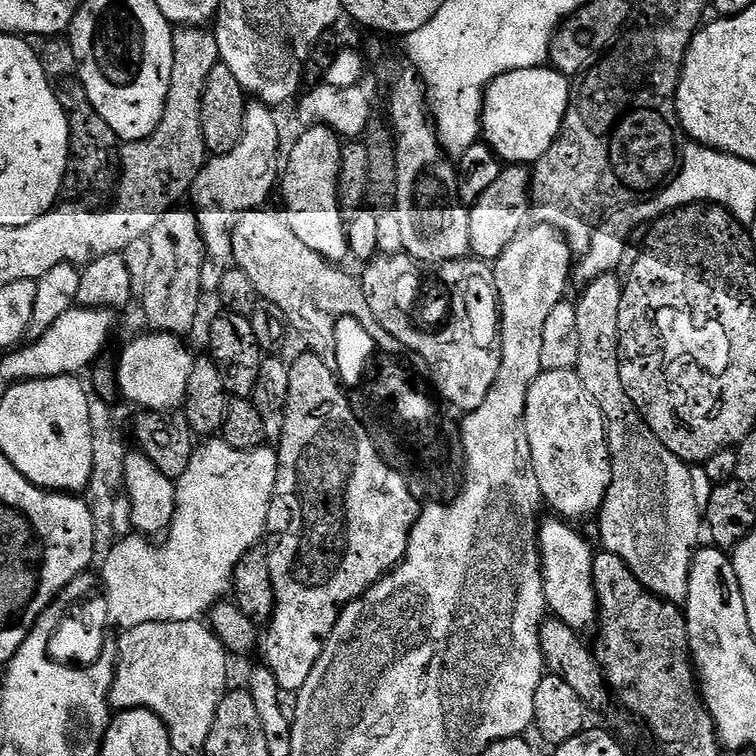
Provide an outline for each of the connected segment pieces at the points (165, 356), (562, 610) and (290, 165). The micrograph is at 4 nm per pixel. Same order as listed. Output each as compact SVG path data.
M153 331L123 345L124 353L120 356L116 376L124 400L133 400L137 409L154 412L176 410L183 405L194 356L180 340L183 339L179 335Z
M560 518L545 519L540 525L540 558L544 565L544 593L555 619L577 630L597 623L596 579L592 573L594 548L591 548L571 523Z
M324 124L308 127L295 142L287 164L285 161L280 192L282 190L291 228L299 239L328 261L342 264L350 256L347 223L339 200L339 170L344 144L341 137Z

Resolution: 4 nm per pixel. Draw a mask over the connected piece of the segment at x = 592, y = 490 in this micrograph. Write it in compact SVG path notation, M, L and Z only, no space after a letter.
M571 368L541 371L540 377L530 386L526 400L524 433L530 442L534 470L547 507L552 507L557 517L572 522L583 516L595 517L604 507L608 487L612 485L612 456L608 453L608 426L604 423L604 412L594 394L586 390L586 382L582 382L579 372Z

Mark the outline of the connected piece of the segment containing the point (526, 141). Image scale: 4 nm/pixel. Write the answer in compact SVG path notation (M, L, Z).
M551 66L538 68L519 68L498 77L484 94L484 115L482 117L482 136L494 149L501 161L509 165L535 165L550 150L555 140L560 139L560 127L572 103L573 89L568 88L569 77L563 76Z

